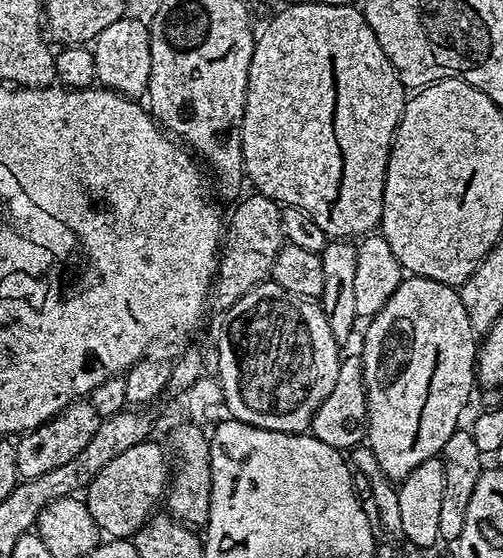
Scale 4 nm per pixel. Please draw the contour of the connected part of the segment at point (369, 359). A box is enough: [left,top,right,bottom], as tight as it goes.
[359,275,479,483]

